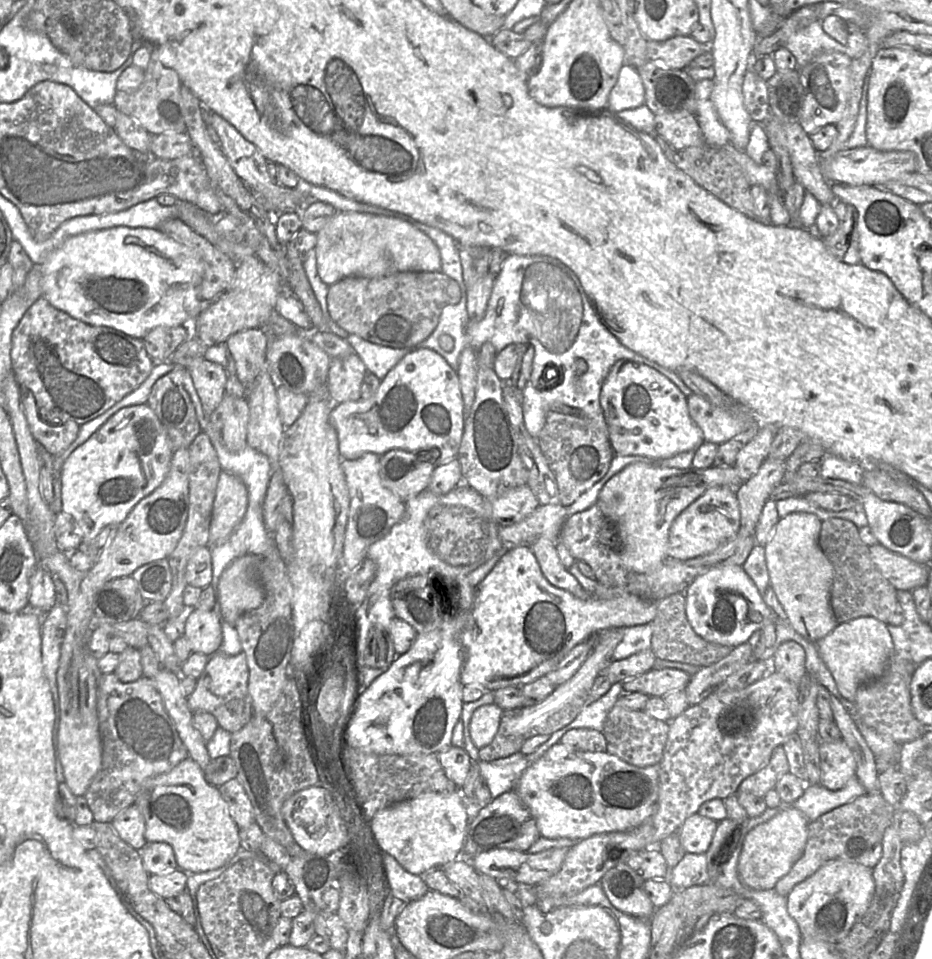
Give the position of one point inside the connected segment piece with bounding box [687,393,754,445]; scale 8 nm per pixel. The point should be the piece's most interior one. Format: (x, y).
(719, 424)

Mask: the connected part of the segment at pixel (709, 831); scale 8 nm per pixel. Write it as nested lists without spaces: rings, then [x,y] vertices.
[[[695,813],[688,817],[678,830],[680,842],[686,853],[706,854],[718,822]]]

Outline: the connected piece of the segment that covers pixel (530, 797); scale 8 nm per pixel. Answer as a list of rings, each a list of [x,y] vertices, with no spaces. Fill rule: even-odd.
[[[558,741],[524,771],[513,790],[516,791],[522,802],[534,817],[540,837],[547,839],[568,838],[577,842],[596,834],[628,831],[646,821],[656,809],[658,799],[658,777],[659,763],[648,767],[637,767],[621,760],[617,756],[609,754],[607,751],[589,752],[573,750]]]

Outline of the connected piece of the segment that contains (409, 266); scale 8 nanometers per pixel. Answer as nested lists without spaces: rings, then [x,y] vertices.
[[[338,211],[316,233],[314,248],[320,279],[331,286],[343,278],[381,277],[397,271],[439,272],[441,258],[433,240],[409,221],[370,213]]]

